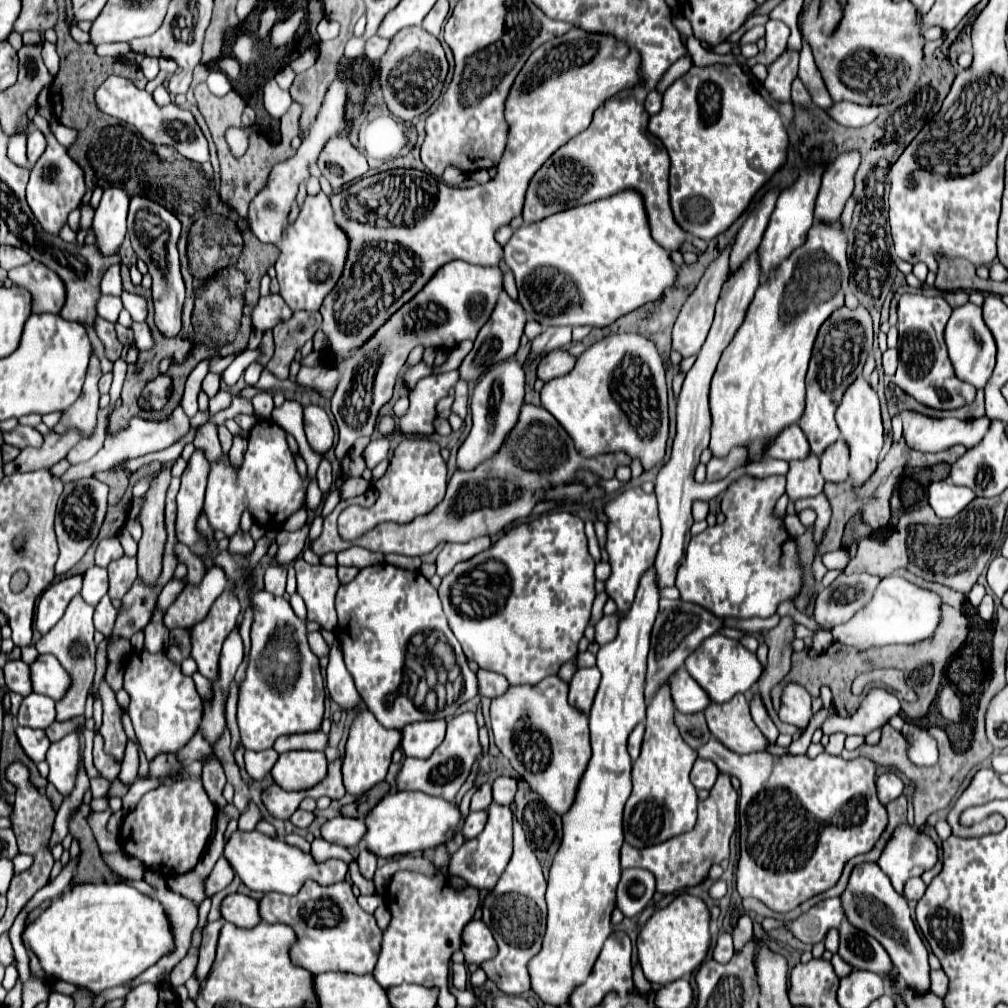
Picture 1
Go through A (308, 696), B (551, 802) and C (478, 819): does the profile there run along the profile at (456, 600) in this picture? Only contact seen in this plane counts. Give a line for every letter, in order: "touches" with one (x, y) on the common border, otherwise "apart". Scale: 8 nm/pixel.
A: apart
B: touches (535, 683)
C: apart

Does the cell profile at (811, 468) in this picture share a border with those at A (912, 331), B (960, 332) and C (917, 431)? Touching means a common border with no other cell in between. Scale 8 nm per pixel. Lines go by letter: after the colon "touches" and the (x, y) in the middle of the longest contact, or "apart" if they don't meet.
A: apart
B: apart
C: apart

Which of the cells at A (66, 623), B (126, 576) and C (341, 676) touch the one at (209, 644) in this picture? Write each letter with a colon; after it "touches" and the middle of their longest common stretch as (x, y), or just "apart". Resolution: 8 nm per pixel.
A: apart
B: apart
C: apart

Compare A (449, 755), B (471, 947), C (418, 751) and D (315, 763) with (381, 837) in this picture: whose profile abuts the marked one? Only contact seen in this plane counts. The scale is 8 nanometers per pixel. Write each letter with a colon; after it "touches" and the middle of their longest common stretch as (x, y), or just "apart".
A: touches (427, 794)
B: apart
C: apart
D: apart

